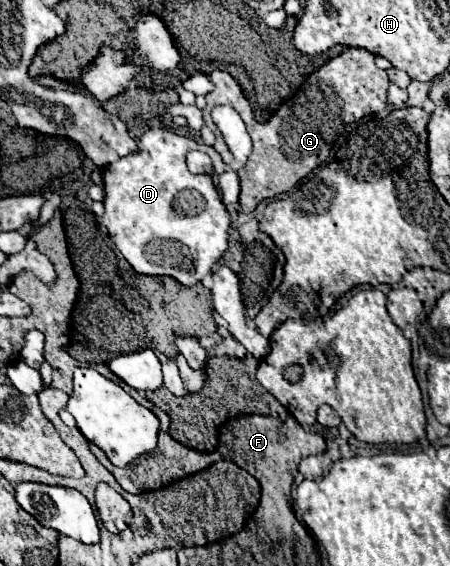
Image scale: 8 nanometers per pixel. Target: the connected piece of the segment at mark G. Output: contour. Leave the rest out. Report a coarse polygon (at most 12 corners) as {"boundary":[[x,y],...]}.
{"boundary":[[346,47],[258,123],[228,71],[212,71],[204,123],[234,107],[252,137],[242,213],[324,163],[344,121],[386,107],[390,79]]}

